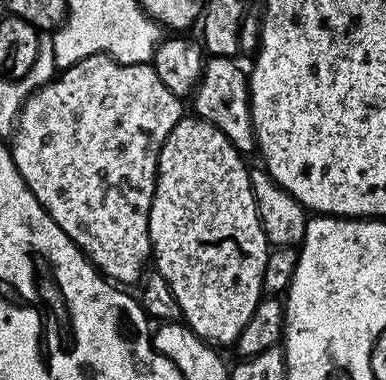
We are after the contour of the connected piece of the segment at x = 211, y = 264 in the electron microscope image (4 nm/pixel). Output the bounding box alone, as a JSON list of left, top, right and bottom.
[149,114,269,346]

